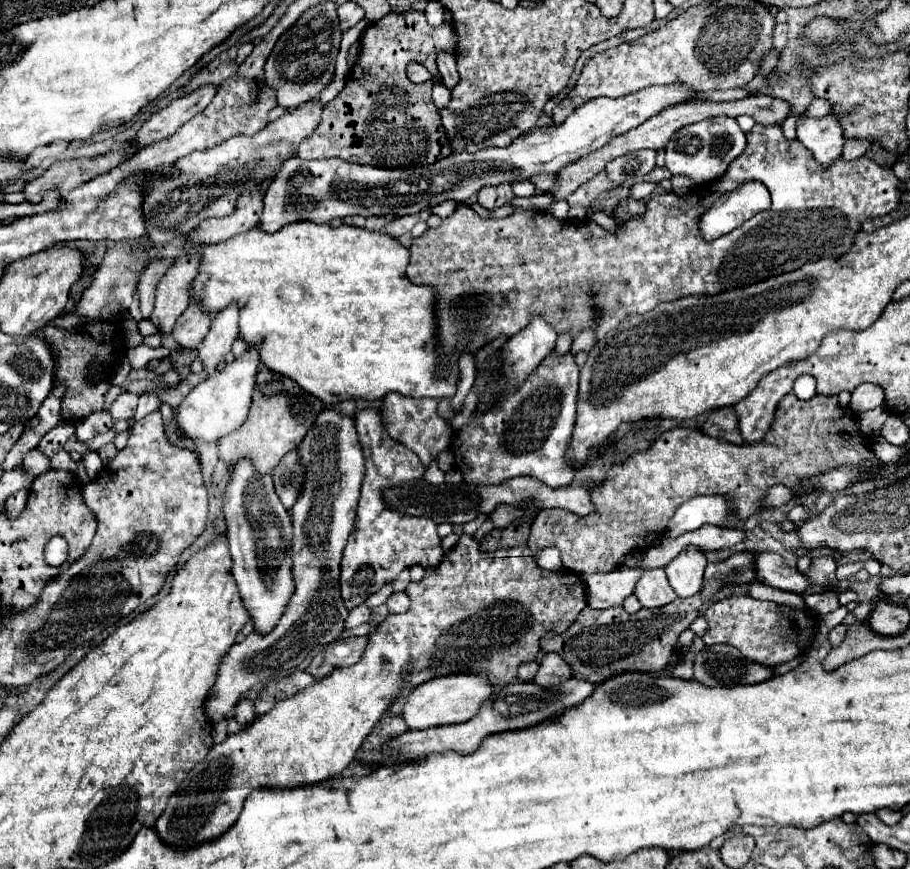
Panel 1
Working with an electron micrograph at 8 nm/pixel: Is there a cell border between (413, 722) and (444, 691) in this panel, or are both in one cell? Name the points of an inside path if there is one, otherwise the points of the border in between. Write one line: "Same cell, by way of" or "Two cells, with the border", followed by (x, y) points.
Same cell, by way of (434, 712)

